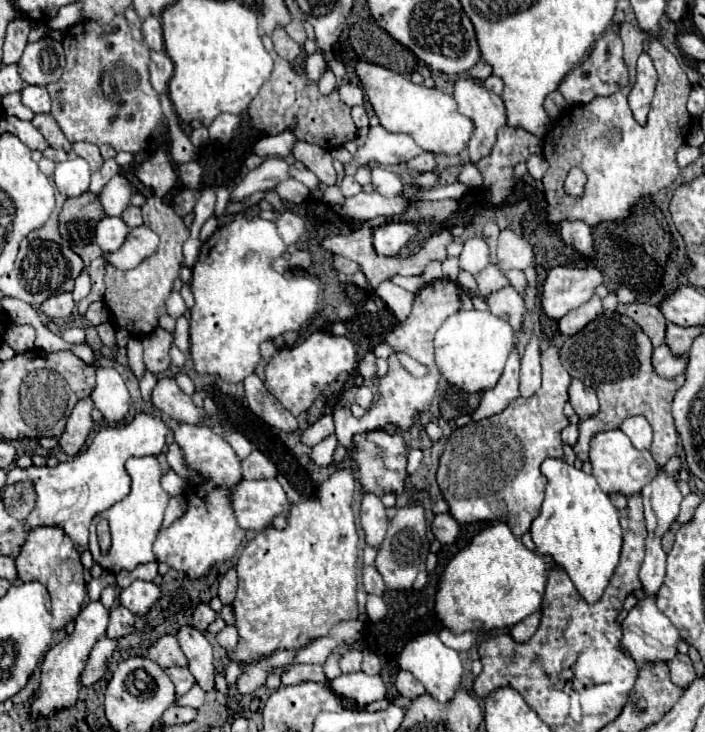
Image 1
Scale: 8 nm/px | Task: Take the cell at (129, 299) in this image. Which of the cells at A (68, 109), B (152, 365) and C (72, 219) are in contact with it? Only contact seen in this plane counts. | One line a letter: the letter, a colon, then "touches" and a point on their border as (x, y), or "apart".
A: apart
B: touches (150, 332)
C: apart

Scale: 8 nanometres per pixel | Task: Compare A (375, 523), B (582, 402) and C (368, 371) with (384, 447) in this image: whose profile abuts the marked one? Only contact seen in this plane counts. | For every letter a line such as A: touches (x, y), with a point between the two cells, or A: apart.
A: touches (373, 494)
B: apart
C: apart

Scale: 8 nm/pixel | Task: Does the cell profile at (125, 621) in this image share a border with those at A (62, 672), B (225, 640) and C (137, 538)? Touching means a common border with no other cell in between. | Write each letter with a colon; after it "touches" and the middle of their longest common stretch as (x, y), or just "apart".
A: touches (108, 622)
B: apart
C: apart

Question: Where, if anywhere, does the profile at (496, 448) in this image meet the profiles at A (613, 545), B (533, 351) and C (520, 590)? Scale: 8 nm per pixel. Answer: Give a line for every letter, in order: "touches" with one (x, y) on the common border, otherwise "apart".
A: touches (545, 486)
B: touches (540, 378)
C: touches (507, 526)

